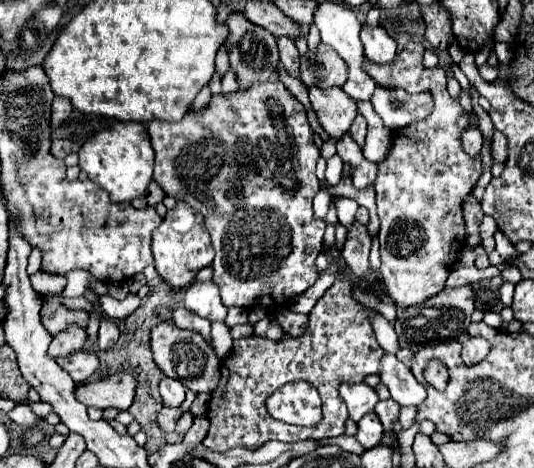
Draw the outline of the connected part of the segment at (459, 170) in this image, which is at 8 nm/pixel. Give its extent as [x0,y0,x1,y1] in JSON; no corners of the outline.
[365,41,481,309]

